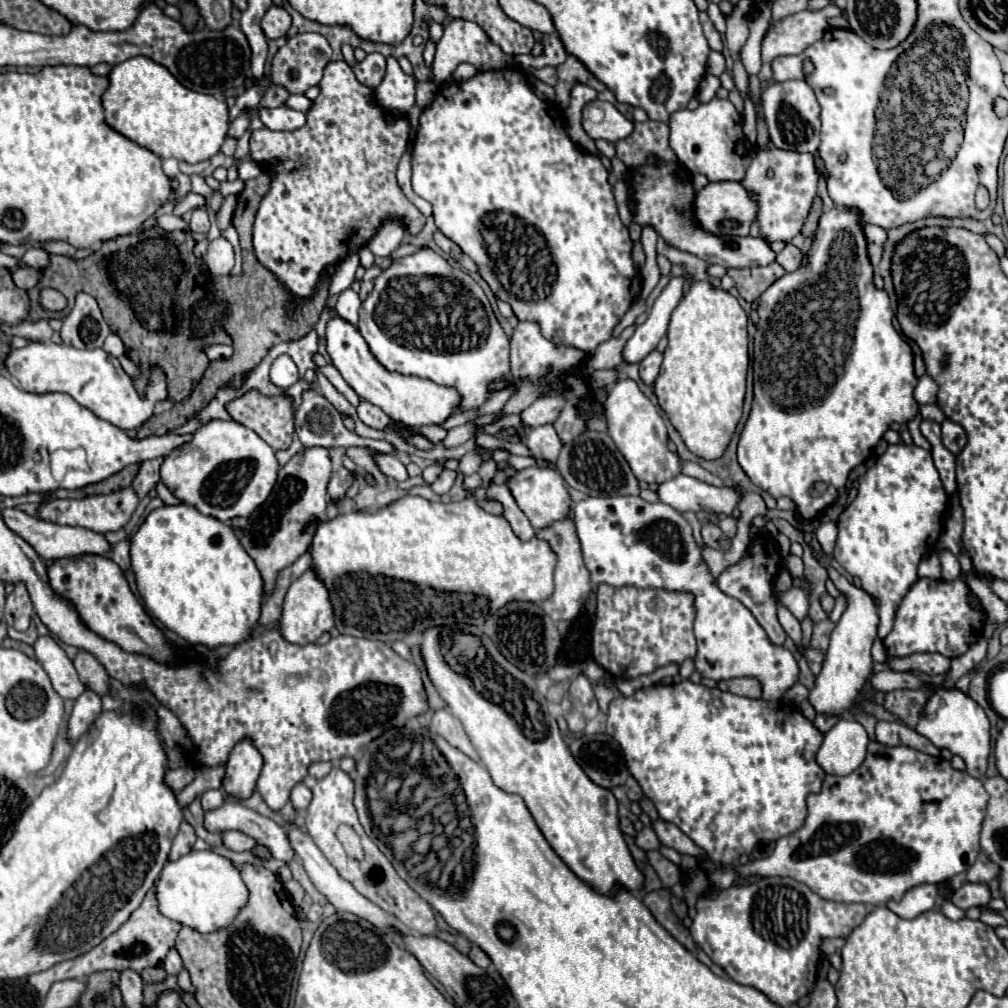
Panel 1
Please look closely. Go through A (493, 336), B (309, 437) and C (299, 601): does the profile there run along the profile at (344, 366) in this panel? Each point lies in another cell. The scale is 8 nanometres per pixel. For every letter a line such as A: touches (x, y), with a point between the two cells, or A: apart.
A: touches (407, 374)
B: apart
C: apart

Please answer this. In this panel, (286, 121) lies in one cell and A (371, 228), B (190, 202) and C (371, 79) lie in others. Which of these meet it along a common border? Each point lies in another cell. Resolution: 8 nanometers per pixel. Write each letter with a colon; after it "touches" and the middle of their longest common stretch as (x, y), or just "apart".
A: touches (288, 130)
B: apart
C: apart

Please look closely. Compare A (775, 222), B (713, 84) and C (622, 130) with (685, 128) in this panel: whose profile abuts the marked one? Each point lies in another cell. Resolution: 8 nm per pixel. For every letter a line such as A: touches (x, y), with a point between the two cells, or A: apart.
A: touches (748, 167)
B: touches (708, 101)
C: apart

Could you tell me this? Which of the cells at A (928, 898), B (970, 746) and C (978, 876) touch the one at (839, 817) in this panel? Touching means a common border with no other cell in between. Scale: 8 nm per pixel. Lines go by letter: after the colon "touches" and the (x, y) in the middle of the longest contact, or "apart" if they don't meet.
A: touches (909, 889)
B: touches (972, 775)
C: touches (973, 862)

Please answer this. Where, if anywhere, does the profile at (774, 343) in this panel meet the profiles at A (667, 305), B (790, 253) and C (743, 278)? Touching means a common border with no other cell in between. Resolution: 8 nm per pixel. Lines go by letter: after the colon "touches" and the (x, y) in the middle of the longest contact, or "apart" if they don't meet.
A: apart
B: touches (800, 267)
C: touches (769, 286)

